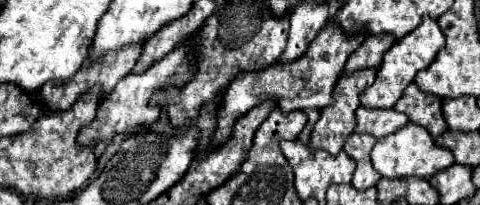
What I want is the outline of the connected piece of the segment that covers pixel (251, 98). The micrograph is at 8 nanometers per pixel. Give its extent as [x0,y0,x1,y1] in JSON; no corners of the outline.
[211,24,363,146]

